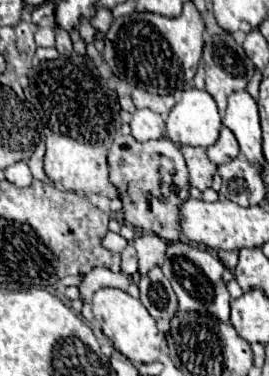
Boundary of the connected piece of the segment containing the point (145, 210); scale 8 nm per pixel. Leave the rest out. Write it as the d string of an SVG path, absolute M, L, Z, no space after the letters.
M117 135L113 145L109 147L109 175L111 175L111 183L115 183L119 197L123 201L123 213L125 213L125 221L131 223L135 229L143 231L143 233L155 233L161 239L173 243L183 239L179 235L179 203L183 203L183 199L189 199L189 175L187 175L187 165L185 159L181 155L179 145L175 145L171 139L161 137L155 141L137 141L131 135Z

